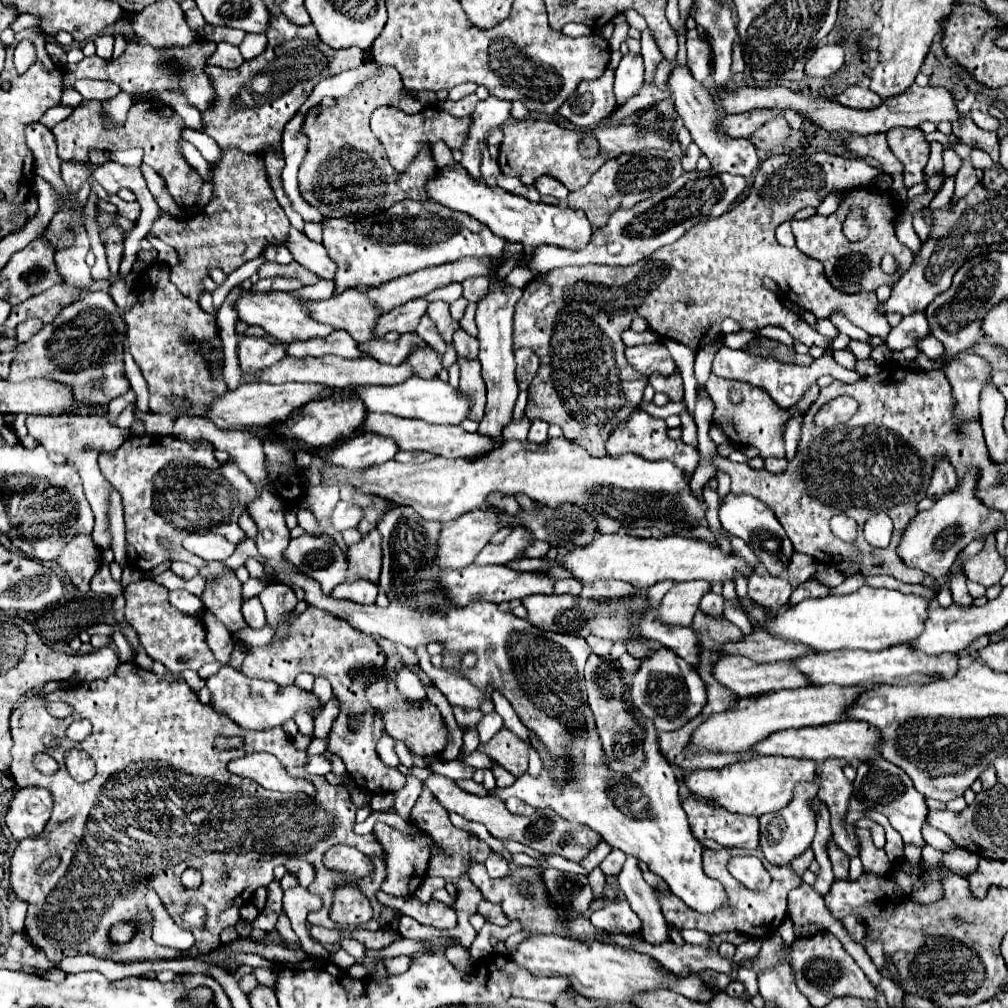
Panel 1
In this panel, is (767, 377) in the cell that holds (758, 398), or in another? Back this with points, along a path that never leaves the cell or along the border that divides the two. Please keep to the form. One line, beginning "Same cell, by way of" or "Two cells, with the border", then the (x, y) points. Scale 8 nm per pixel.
Two cells, with the border (724, 378), (748, 383), (753, 387), (764, 389), (777, 405), (785, 409), (797, 405), (803, 394)

